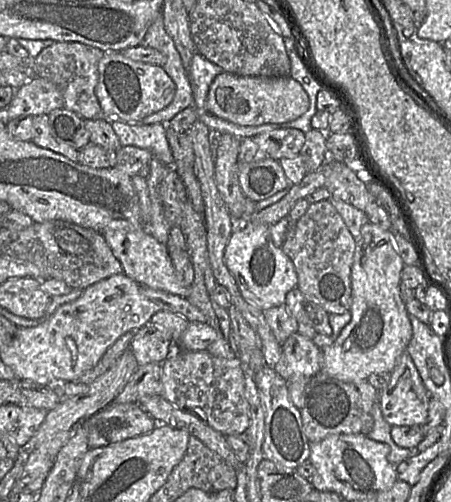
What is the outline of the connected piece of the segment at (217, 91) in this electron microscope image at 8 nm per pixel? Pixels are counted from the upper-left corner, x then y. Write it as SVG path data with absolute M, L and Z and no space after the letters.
M228 72L217 75L210 85L206 111L242 126L282 124L302 116L310 106L308 94L291 76L240 76Z

